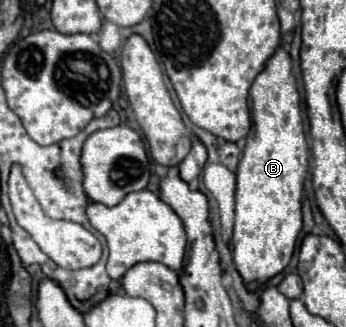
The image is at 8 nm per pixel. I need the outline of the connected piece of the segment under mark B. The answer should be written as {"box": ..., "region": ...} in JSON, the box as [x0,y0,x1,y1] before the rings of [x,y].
{"box":[233,47,309,291],"region":[[[277,47],[263,71],[249,89],[253,129],[237,165],[233,261],[245,285],[255,291],[263,281],[281,273],[295,251],[297,235],[303,225],[301,195],[307,177],[309,149],[303,133],[301,99],[291,71],[291,55]]]}

